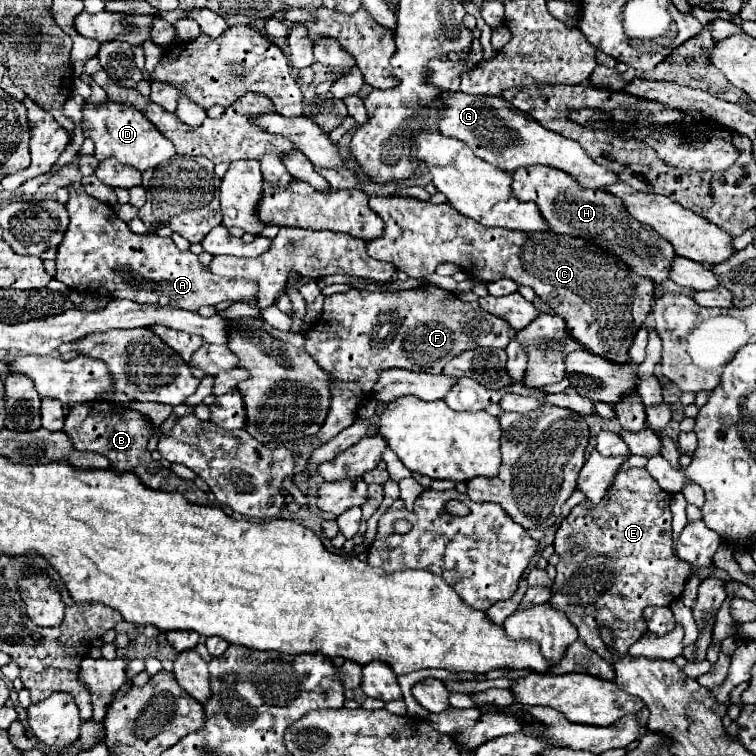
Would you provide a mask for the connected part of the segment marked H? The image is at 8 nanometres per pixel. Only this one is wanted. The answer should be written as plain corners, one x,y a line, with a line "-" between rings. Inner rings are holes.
521,167
513,173
511,187
519,201
537,203
541,215
555,233
575,235
603,247
607,253
623,259
623,263
627,263
635,275
653,279
657,285
669,279
671,263
677,257
675,251
671,251
671,243
663,243
663,239
659,239
651,227
643,227
643,223
631,219
615,195
607,195
607,191
601,189
581,189
579,183
575,183
575,177
553,167

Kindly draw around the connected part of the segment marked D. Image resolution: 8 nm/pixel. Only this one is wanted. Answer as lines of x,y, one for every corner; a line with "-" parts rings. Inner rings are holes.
107,101
101,107
85,105
85,117
83,117
83,129
85,137
91,137
95,143
95,157
103,161
105,157
117,157
121,163
131,165
139,171
147,171
151,167
157,167
169,159
175,157
175,147
169,139
165,139
157,127
147,121
135,107
131,105
119,105
113,101

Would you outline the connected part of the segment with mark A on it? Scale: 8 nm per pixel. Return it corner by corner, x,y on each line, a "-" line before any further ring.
73,193
67,201
69,211
69,227
67,235
63,235
63,243
59,245
57,253
57,273
55,279
65,283
73,291
81,293
101,293
109,295
113,299
131,299
135,303
155,303
155,307
175,307
175,309
187,309
197,311
201,305
217,305
221,301
241,301
247,297
255,297
257,283
249,279
221,279
215,277
209,269
199,265
197,255
191,251
181,253
171,237
159,237
159,235
137,235
133,233
125,221
121,221
115,213
115,209
107,203
97,201
95,197
87,193

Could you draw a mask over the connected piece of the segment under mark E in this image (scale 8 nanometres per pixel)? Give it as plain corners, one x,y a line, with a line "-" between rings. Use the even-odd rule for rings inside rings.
629,469
629,471
623,471
623,473
619,473
619,475
615,477
613,487
609,489
607,497
605,497
599,505
593,505
593,507
591,507
591,505
585,503
585,501
579,503
579,505
575,505
575,507
571,509
571,513
563,519
563,523
561,523
557,535
555,535
555,553
561,557
561,561
559,561
559,565
557,565
557,577
555,577
553,585
551,585
551,599
549,599
549,605
555,607
557,611
563,611
563,613
569,617
569,621
575,623
575,627
577,627
577,631
579,631
579,639
581,639
591,651
595,651
599,657
603,657
603,659
609,661
609,663
613,663
615,657
613,657
613,653
609,651
607,643
605,643
603,637
601,637
601,625
609,627
609,631
611,631
611,635
613,635
613,651
615,651
615,655
617,655
617,657
625,657
627,649
629,649
637,639
641,639
641,637
647,633
647,621
643,619
643,609
645,609
645,607
653,607
653,605
671,605
671,603
675,603
675,601
681,597
683,587
685,587
685,581
687,581
687,577
689,577
689,573
691,573
689,567
687,567
687,563
679,561
677,555
673,553
673,547
671,547
671,511
669,511
669,501
671,501
671,499
673,499
673,495
667,493
667,491
663,491
663,489
659,487
659,483
657,483
645,469

